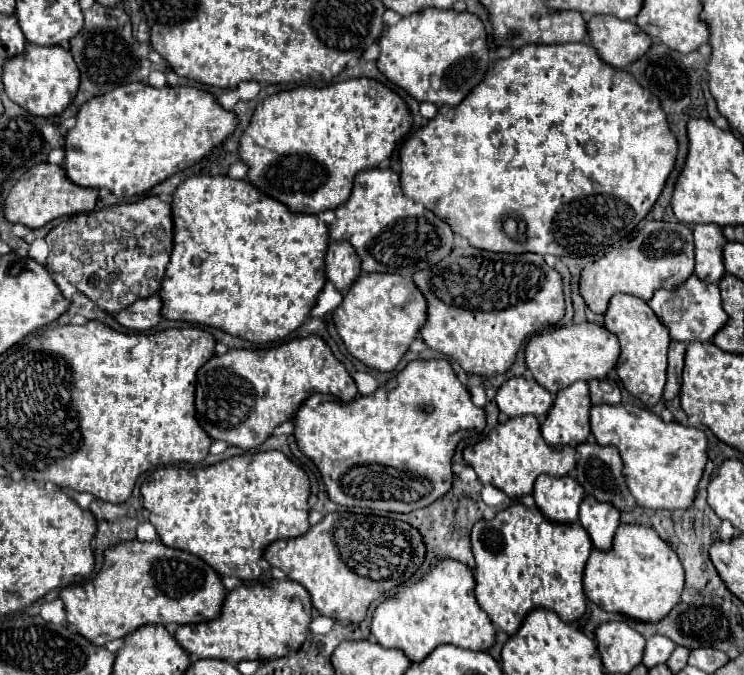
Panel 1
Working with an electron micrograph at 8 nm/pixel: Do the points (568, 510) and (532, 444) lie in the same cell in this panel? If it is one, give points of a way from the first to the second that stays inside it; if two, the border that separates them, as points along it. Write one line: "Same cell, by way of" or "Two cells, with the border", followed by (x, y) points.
Two cells, with the border (532, 495), (532, 493), (534, 492), (534, 485), (536, 479), (540, 475), (546, 474), (551, 475), (552, 477), (560, 478), (569, 474), (574, 474)

